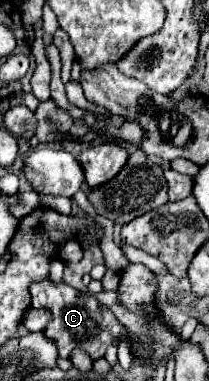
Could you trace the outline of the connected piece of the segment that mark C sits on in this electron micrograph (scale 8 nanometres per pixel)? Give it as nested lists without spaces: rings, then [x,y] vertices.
[[[49,278],[33,282],[31,284],[31,300],[33,300],[31,302],[33,308],[45,308],[51,312],[51,320],[47,322],[43,334],[57,344],[61,358],[69,358],[73,348],[81,348],[93,360],[97,360],[105,354],[109,344],[119,344],[119,338],[123,334],[127,334],[125,326],[121,326],[119,320],[111,314],[111,310],[105,308],[103,304],[99,304],[95,300],[95,296],[79,292],[65,282],[55,284]]]

